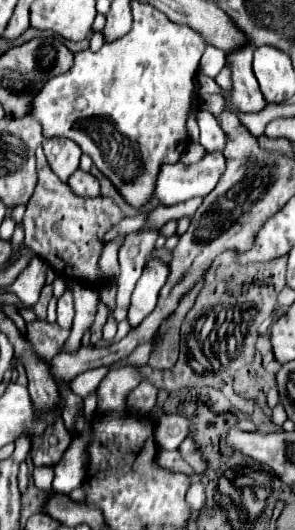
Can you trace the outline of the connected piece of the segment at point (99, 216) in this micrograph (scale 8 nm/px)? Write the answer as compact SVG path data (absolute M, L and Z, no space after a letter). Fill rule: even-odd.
M38 147L36 165L38 165L38 185L32 199L26 205L26 213L22 219L26 247L30 247L40 259L44 259L60 277L72 277L96 283L98 257L104 247L102 237L122 217L118 205L106 197L74 195L74 191L50 171L42 147Z

